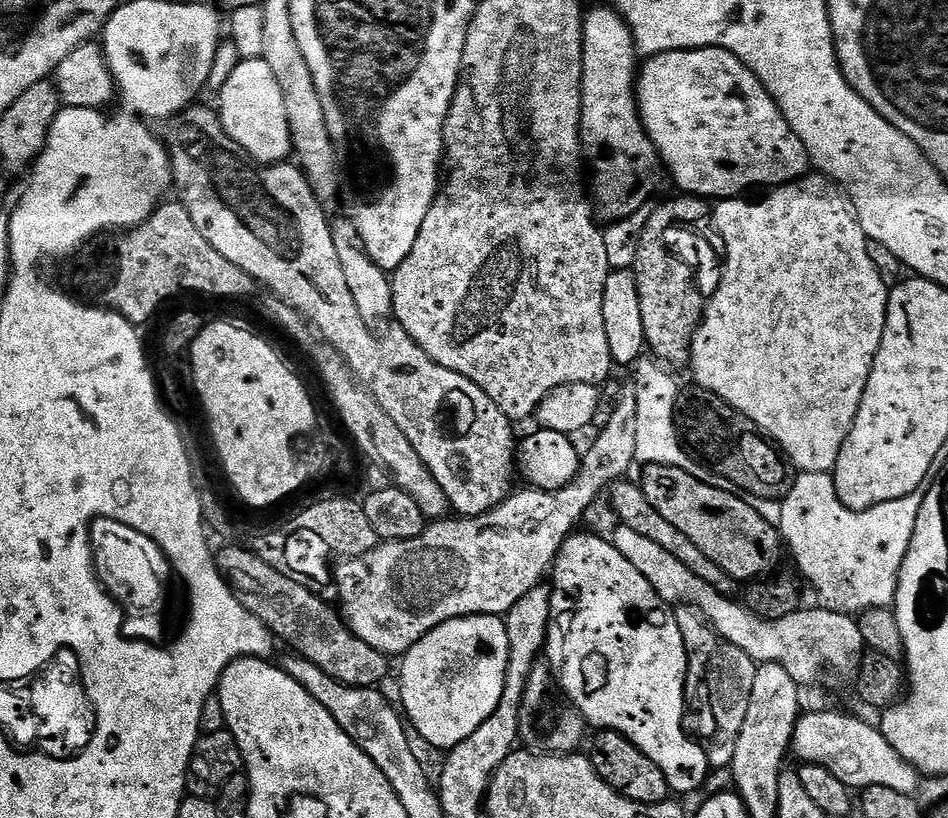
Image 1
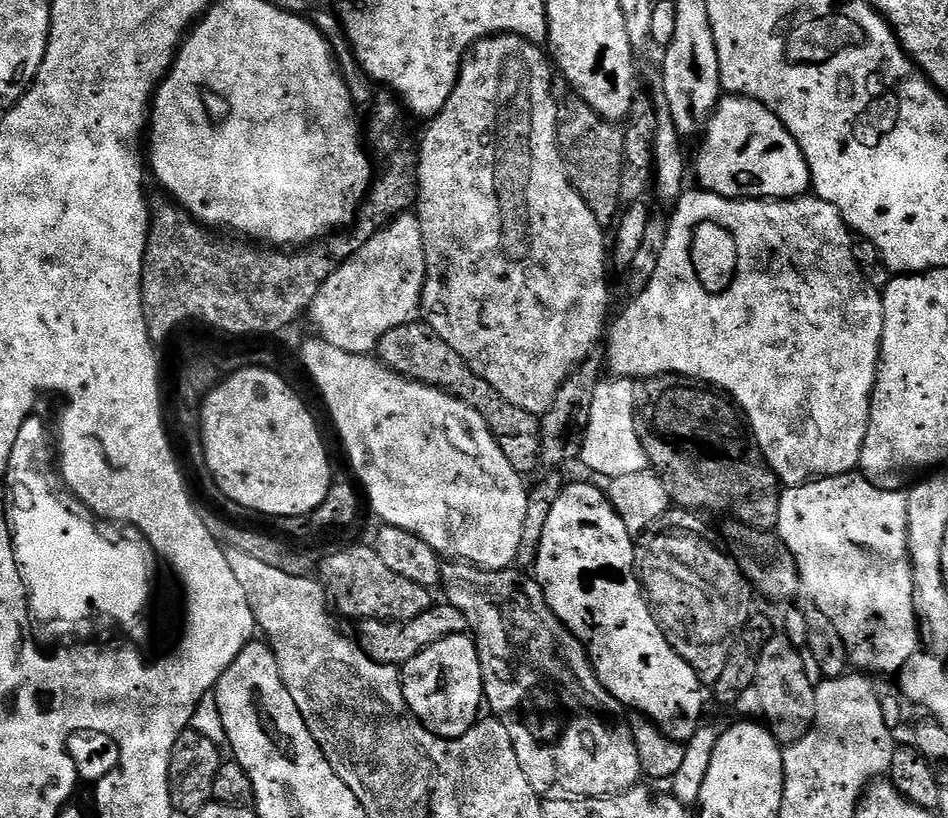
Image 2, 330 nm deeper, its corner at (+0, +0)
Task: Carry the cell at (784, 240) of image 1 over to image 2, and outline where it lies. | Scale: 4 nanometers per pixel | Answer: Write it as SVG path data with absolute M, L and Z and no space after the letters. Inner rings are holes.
M699 190L700 192L685 191L680 196L678 203L675 205L676 213L672 216L672 225L668 228L668 234L664 238L665 248L662 250L661 262L658 270L654 273L648 288L643 293L637 295L632 301L633 304L615 320L610 328L610 336L612 338L608 344L608 364L612 367L611 375L613 377L632 378L630 376L644 376L643 378L651 378L654 376L691 376L693 380L701 381L709 386L715 386L717 389L723 390L739 407L742 409L750 427L753 436L760 444L760 449L764 451L764 457L768 459L768 465L776 471L776 476L780 480L781 485L795 486L798 484L806 484L809 480L814 480L822 476L843 476L851 473L853 469L860 463L860 455L862 454L862 446L866 442L866 434L868 433L868 423L872 417L874 407L874 393L876 390L876 371L880 369L880 343L882 342L882 334L884 333L884 298L881 289L876 288L864 276L864 271L860 268L860 263L856 260L856 244L854 243L854 233L848 227L848 223L844 221L843 212L838 211L830 202L820 199L815 194L805 194L795 197L791 200L731 200L725 196L719 196L716 192L707 190Z

